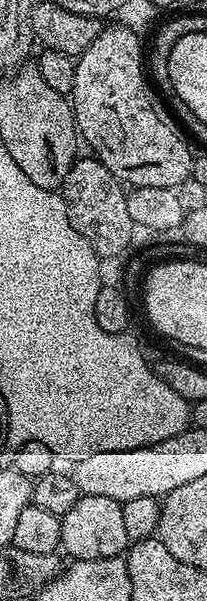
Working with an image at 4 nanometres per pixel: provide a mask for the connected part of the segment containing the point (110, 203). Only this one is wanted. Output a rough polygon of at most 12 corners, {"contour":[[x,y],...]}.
{"contour":[[93,156],[62,182],[72,228],[99,259],[123,256],[136,227],[127,191]]}

